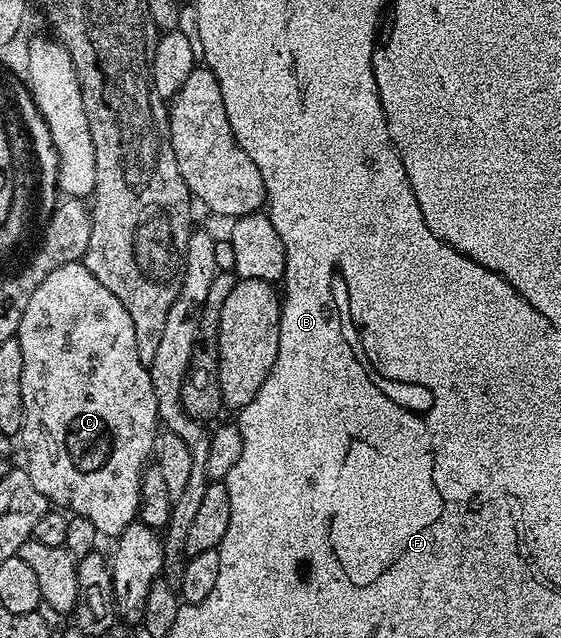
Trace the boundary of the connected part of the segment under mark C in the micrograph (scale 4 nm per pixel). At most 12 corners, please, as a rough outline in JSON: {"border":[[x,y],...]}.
{"border":[[59,266],[20,318],[24,471],[135,523],[156,390],[124,302]]}

